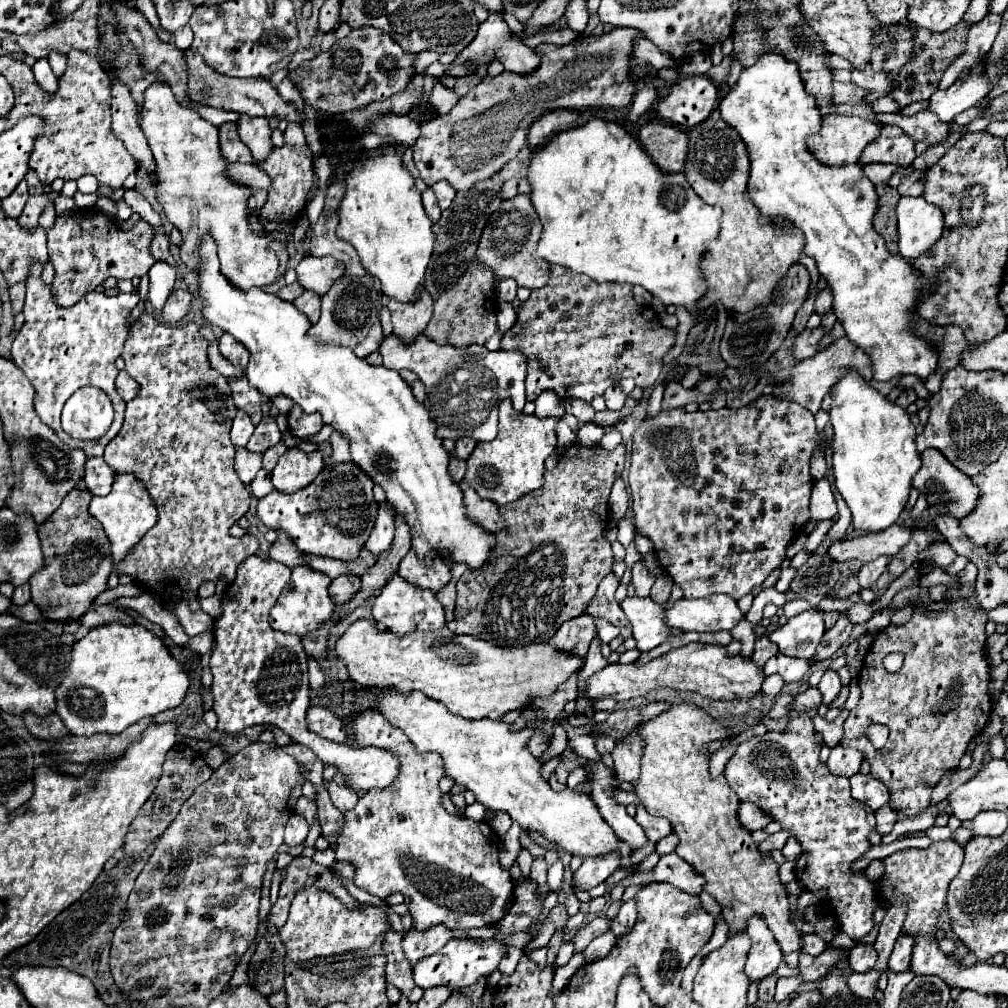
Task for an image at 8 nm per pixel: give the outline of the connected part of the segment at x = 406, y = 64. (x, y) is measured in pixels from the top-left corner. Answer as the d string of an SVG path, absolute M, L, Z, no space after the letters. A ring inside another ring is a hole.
M365 26L351 30L351 34L337 40L331 50L319 52L303 66L291 70L289 80L301 86L301 94L311 108L337 114L337 110L355 110L403 90L413 76L411 60L411 54L403 52L391 36L385 36L379 28Z

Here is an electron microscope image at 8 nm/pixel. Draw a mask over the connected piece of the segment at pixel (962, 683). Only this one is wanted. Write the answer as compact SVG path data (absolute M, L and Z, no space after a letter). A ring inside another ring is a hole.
M973 562L967 564L959 576L961 588L947 588L947 598L953 600L949 610L929 614L915 612L907 624L903 626L889 624L875 638L859 672L861 700L845 718L843 738L839 740L839 746L857 748L863 754L863 758L871 766L871 776L887 786L889 806L903 816L917 816L927 810L927 806L931 804L931 792L935 784L943 778L943 774L957 768L961 756L967 750L969 740L983 732L993 710L993 702L987 692L989 662L983 652L987 640L985 636L987 618L985 612L975 602L975 576L977 576L975 564ZM891 652L901 652L905 656L905 662L899 672L887 672L883 666L883 658ZM875 722L885 724L889 728L889 740L881 750L875 750L863 734L867 724Z

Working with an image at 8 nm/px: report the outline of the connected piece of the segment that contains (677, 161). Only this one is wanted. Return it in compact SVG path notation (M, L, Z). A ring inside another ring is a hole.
M649 122L641 126L639 140L663 172L681 172L687 158L687 134L673 124Z

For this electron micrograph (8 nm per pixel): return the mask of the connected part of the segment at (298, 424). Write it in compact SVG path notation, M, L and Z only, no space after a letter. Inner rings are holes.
M293 406L291 412L287 414L289 418L289 430L297 436L297 438L309 438L313 434L317 434L321 428L323 428L323 420L321 420L321 414L315 412L315 414L305 414L301 410L301 406Z

